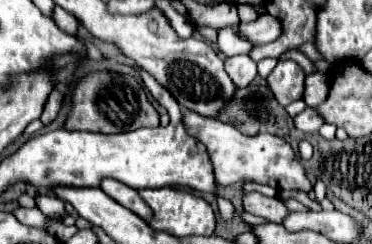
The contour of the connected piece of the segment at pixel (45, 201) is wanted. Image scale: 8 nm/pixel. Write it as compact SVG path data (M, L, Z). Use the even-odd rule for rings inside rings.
M51 193L39 195L39 197L35 197L35 201L37 201L37 209L43 211L45 215L61 215L61 219L69 215L69 213L65 211L65 203L59 201L57 197L53 197Z

